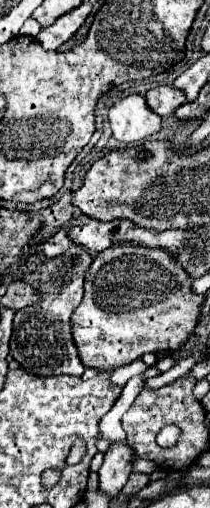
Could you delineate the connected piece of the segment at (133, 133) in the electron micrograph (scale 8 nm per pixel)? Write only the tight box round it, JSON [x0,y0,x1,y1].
[109,95,161,145]

